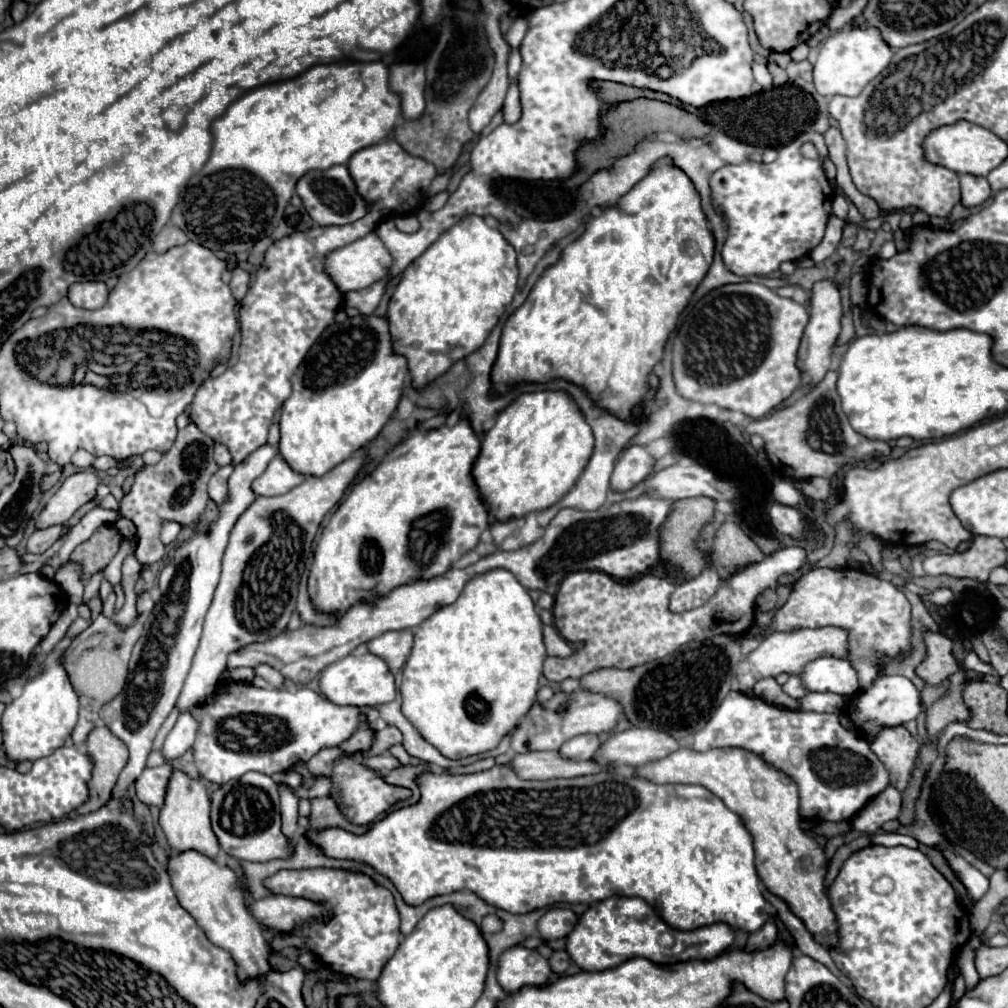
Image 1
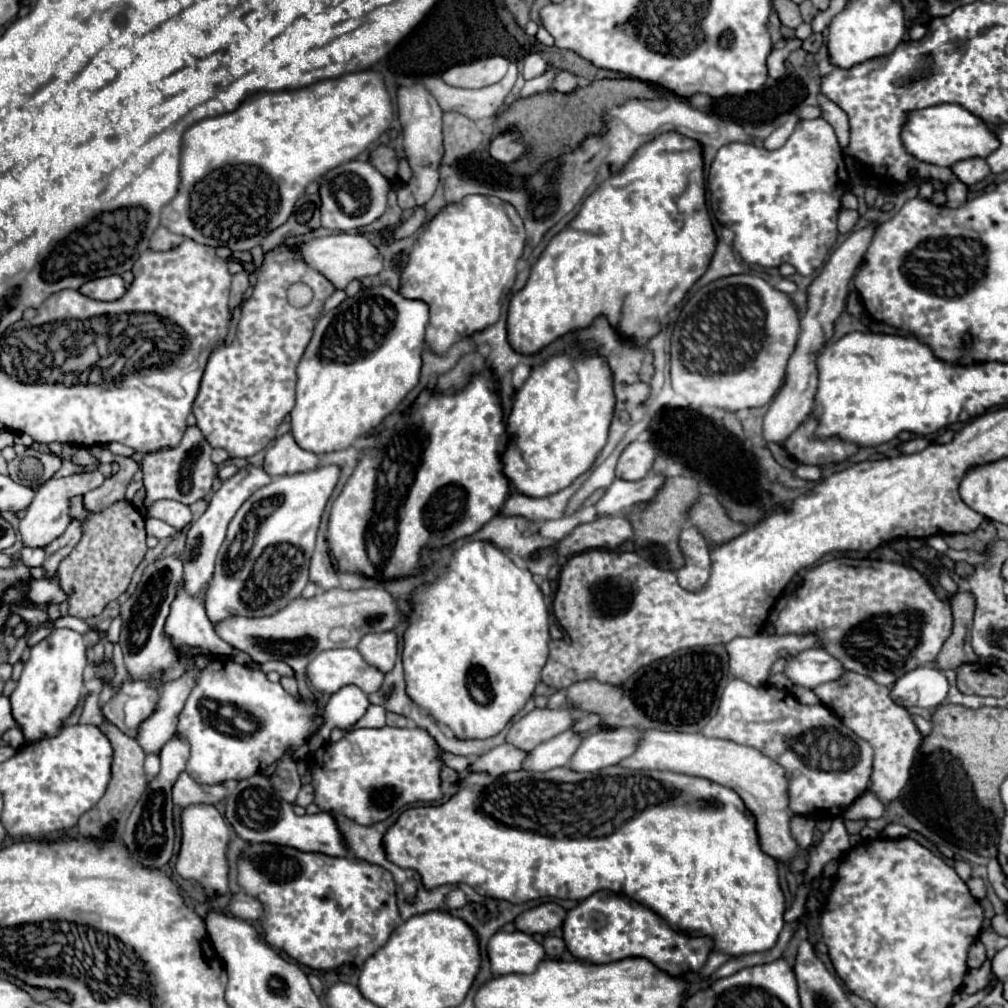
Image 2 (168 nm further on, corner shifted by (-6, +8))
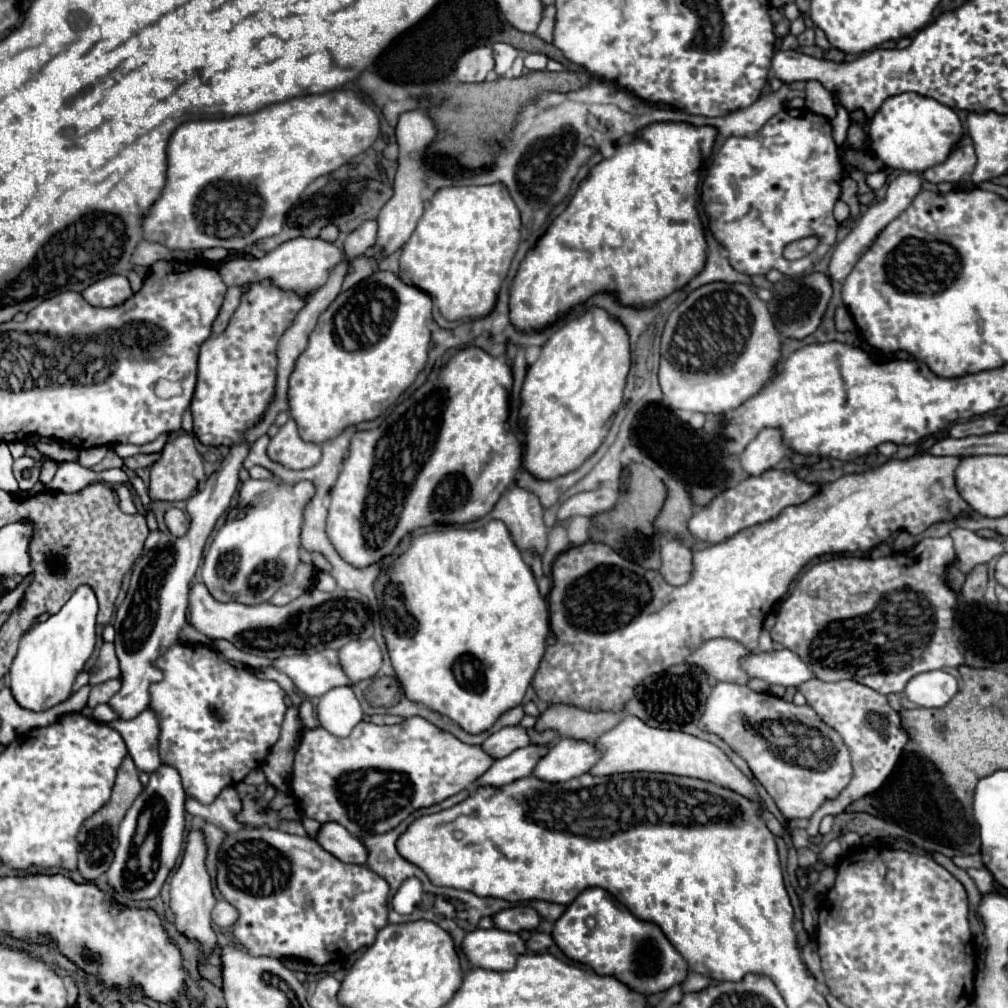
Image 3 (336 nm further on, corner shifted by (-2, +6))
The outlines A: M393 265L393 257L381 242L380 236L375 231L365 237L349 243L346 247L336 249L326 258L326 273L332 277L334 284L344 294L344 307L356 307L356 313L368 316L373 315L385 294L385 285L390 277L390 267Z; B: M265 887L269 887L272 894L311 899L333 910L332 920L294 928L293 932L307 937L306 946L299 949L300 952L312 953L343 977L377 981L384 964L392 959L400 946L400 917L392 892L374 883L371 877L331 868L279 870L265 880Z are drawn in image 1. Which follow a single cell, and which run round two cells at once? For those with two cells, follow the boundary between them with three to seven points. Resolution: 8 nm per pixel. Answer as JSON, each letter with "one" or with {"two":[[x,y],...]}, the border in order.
{"A":{"two":[[387,279],[384,277],[361,290],[350,290],[344,294]]},"B":"one"}

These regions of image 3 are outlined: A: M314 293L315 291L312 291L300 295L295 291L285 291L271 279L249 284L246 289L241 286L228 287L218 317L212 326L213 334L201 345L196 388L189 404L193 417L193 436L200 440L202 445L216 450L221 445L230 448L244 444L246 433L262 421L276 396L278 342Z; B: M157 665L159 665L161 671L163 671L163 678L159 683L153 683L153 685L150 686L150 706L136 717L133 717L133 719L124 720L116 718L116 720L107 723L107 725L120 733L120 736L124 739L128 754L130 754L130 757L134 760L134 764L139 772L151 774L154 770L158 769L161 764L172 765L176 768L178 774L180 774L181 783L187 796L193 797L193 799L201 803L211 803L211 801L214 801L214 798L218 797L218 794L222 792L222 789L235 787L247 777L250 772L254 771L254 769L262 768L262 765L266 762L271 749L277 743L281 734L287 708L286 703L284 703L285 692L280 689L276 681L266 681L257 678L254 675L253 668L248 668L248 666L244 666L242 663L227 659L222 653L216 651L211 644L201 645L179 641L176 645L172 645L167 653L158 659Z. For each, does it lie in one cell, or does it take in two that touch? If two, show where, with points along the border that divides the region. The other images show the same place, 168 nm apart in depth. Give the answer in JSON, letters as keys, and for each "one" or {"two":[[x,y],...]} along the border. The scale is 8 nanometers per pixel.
{"A":{"two":[[244,289],[239,303],[233,310],[224,330],[218,334],[213,334]]},"B":{"two":[[148,706],[158,715],[159,719],[157,741],[158,755],[161,763]]}}

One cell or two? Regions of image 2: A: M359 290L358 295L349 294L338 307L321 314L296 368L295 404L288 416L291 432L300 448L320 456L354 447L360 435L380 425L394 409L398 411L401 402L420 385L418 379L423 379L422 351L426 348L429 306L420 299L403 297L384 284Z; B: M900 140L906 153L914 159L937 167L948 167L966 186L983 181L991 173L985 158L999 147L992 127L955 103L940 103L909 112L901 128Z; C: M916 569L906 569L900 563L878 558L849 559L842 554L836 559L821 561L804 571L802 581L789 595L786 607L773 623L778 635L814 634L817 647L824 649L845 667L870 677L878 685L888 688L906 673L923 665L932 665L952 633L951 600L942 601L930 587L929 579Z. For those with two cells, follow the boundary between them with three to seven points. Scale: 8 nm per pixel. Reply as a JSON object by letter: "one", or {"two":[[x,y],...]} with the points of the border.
{"A":"one","B":{"two":[[984,158],[982,156],[972,156],[957,160],[948,167]]},"C":"one"}

